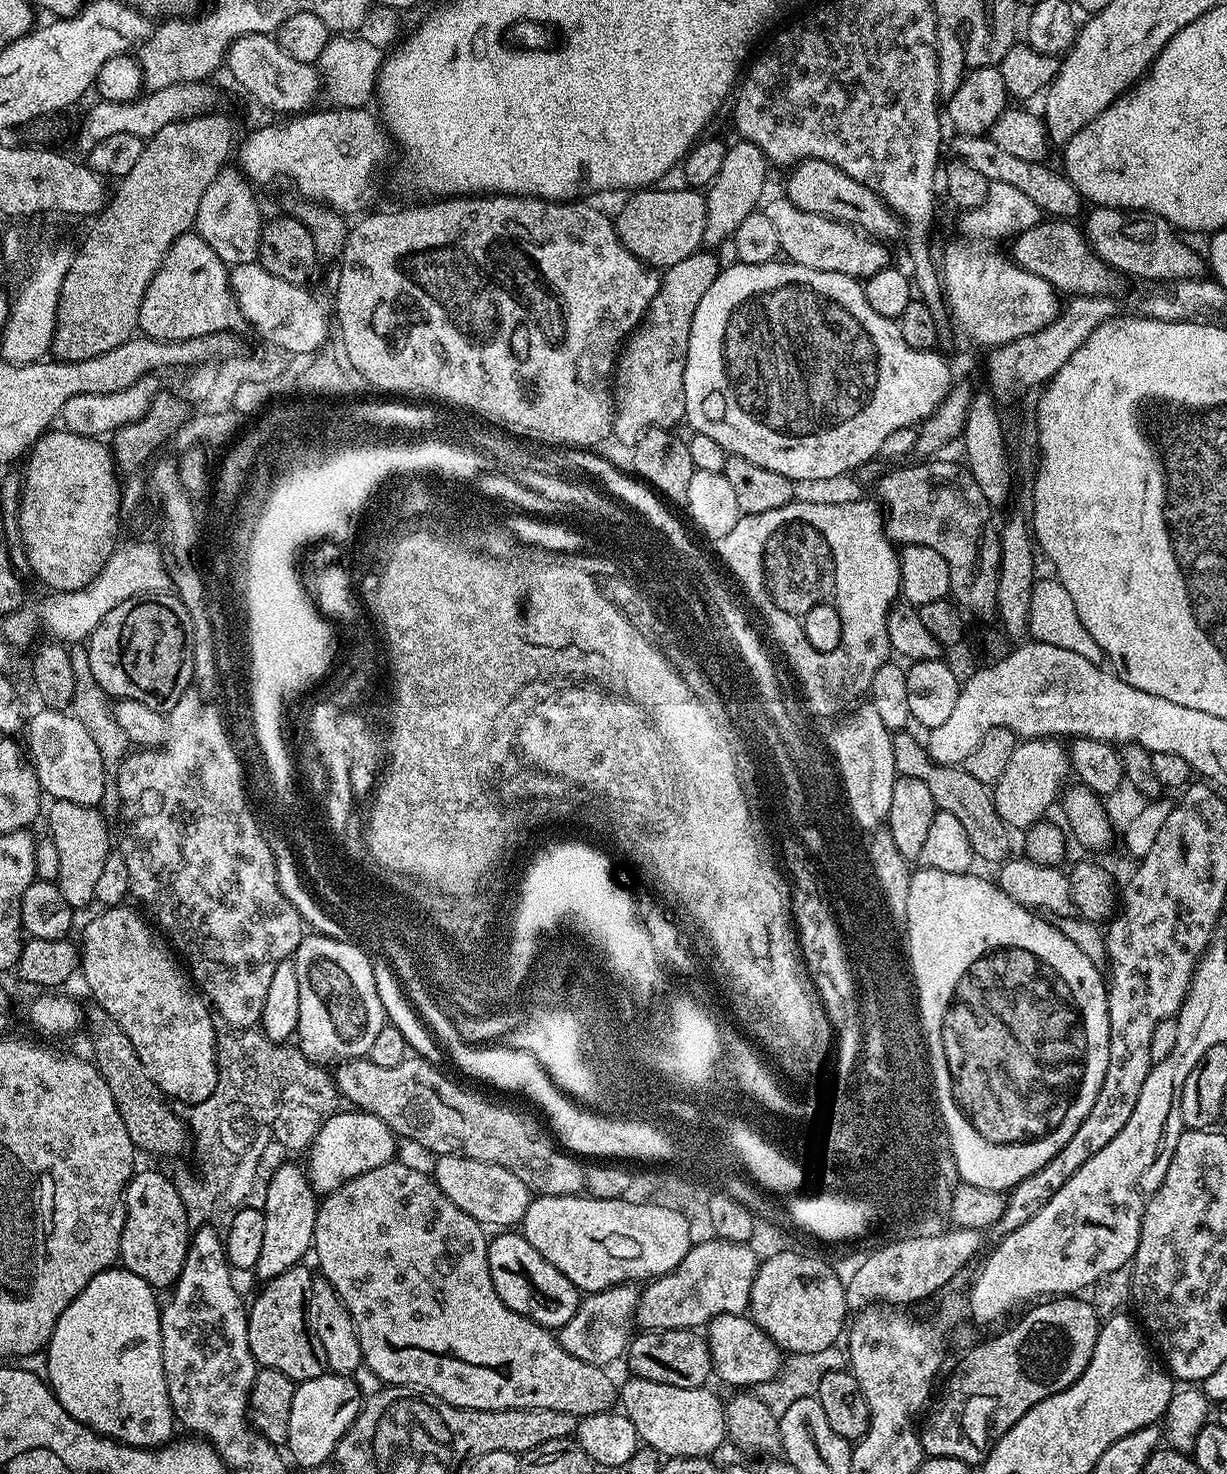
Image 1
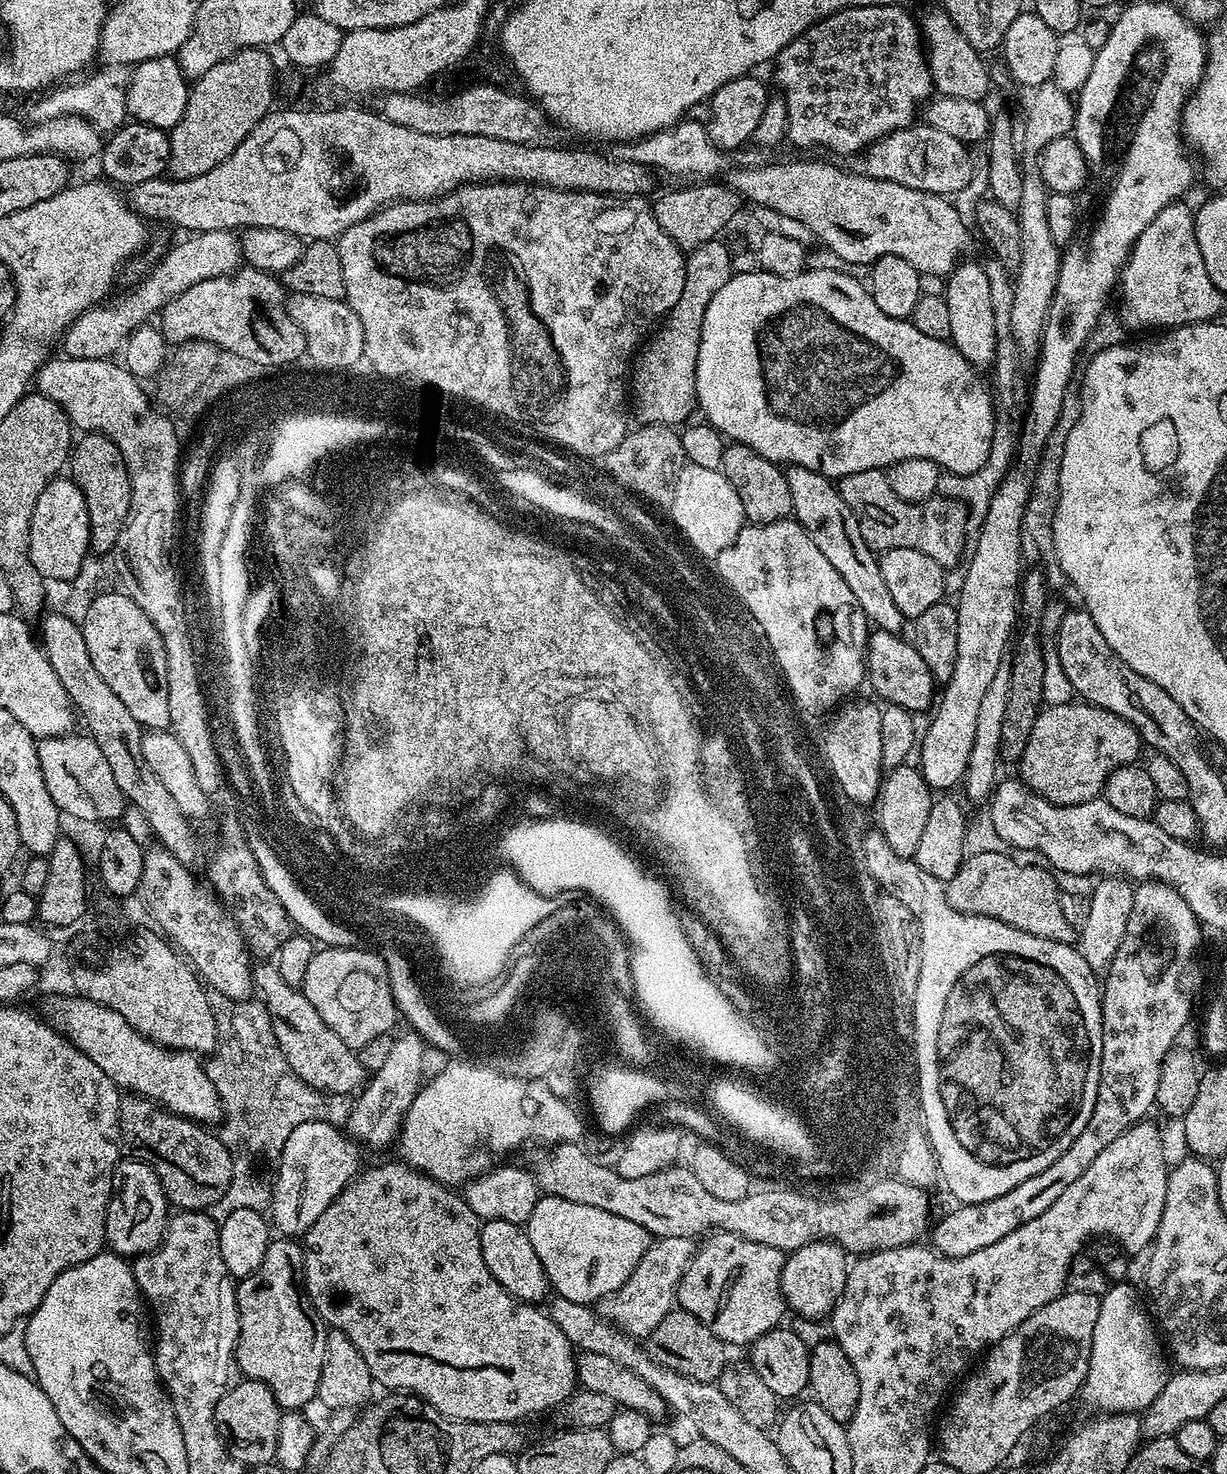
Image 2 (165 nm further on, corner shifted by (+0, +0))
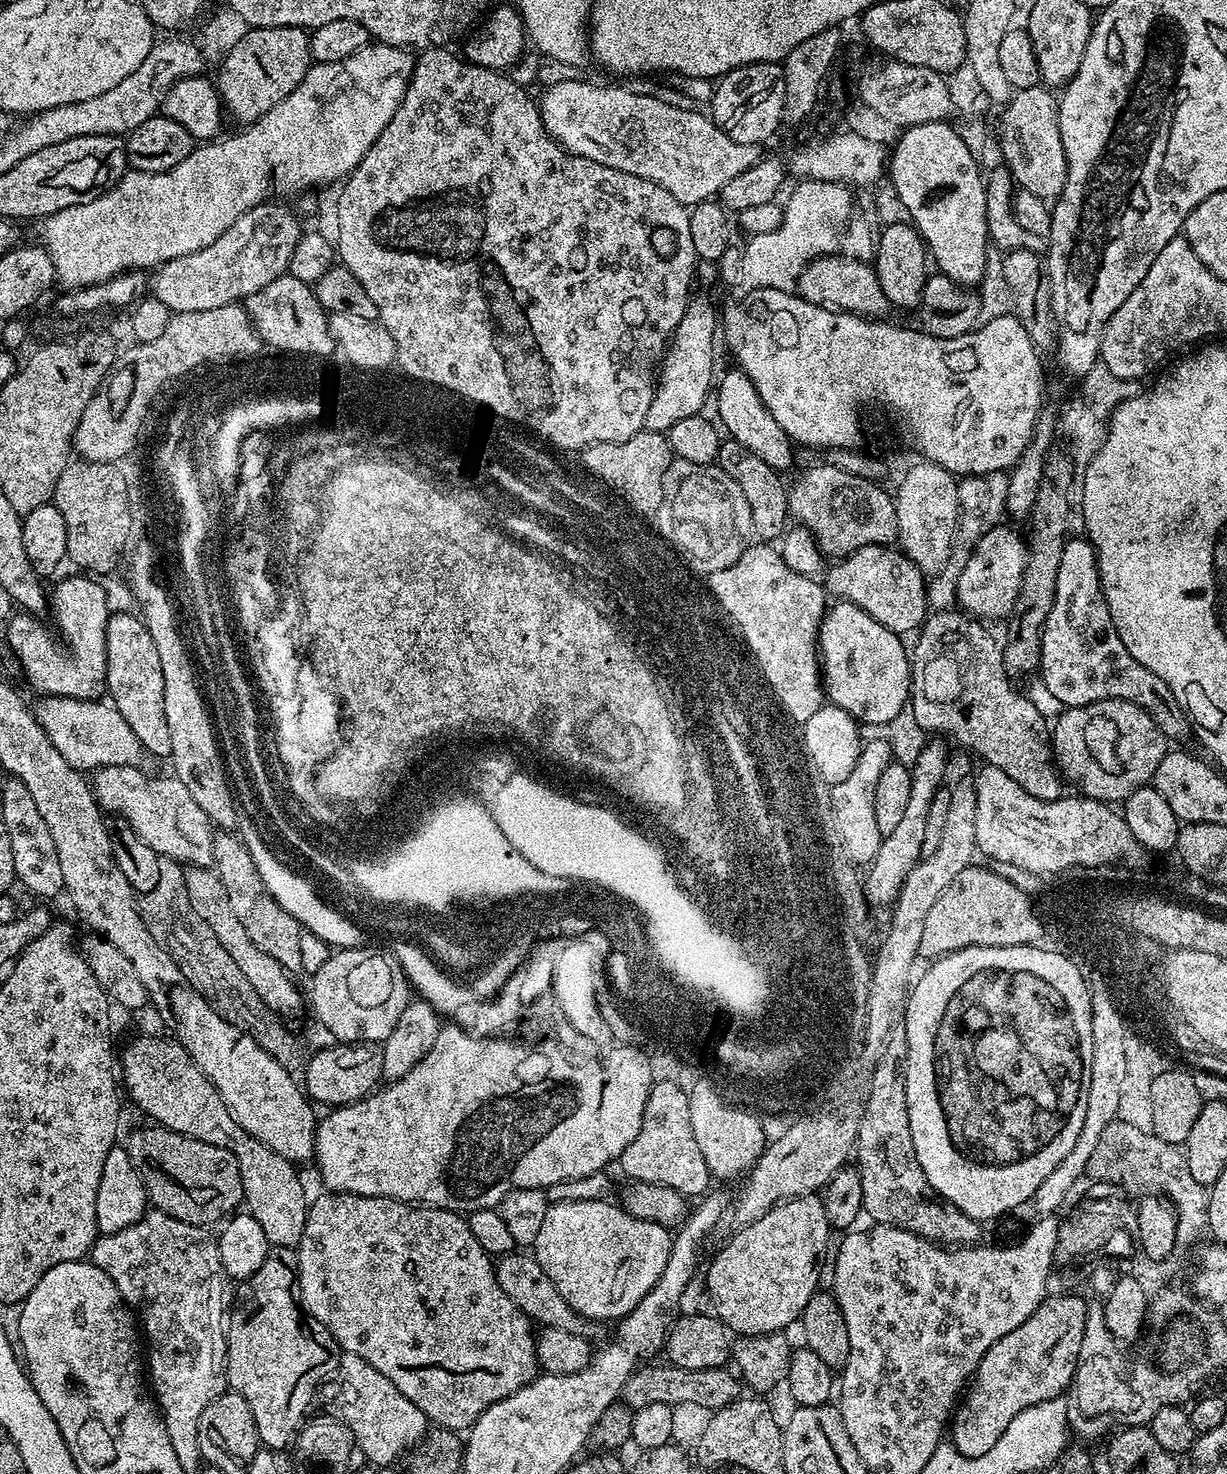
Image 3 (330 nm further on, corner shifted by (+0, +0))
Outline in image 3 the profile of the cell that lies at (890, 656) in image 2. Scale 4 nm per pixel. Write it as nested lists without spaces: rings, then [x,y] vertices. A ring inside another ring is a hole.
[[[848,600],[834,603],[836,604],[831,603],[824,613],[817,640],[825,695],[831,703],[846,710],[861,723],[893,723],[903,708],[905,711],[911,697],[911,661],[907,647],[904,648],[899,633],[886,629],[886,626],[871,618],[861,607]]]

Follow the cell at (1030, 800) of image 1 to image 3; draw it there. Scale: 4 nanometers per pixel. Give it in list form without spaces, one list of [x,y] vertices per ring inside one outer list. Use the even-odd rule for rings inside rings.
[[[1102,699],[1084,707],[1064,709],[1055,717],[1050,730],[1053,759],[1059,773],[1078,784],[1081,795],[1107,804],[1121,803],[1134,790],[1151,783],[1154,771],[1169,749],[1169,741],[1157,723],[1140,706],[1125,699]]]

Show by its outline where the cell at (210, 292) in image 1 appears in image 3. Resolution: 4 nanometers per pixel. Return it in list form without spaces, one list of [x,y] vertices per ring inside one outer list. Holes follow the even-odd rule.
[[[285,274],[274,278],[270,286],[262,286],[258,294],[249,296],[246,307],[261,340],[276,346],[279,353],[301,352],[304,356],[328,356],[332,348],[334,352],[332,332],[328,329],[330,316],[320,305],[313,285]]]

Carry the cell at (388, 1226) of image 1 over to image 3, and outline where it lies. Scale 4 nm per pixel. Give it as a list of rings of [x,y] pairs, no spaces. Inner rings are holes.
[[[321,1191],[321,1196],[311,1201],[306,1214],[306,1226],[296,1248],[298,1270],[300,1271],[300,1302],[309,1316],[318,1318],[330,1330],[330,1334],[340,1344],[344,1352],[358,1354],[378,1370],[386,1374],[414,1406],[422,1410],[433,1425],[453,1430],[467,1430],[494,1402],[502,1402],[522,1386],[526,1386],[538,1375],[536,1362],[536,1338],[533,1321],[529,1320],[510,1298],[506,1298],[502,1286],[498,1286],[496,1266],[493,1257],[479,1245],[478,1239],[471,1233],[467,1219],[461,1213],[445,1208],[429,1208],[419,1204],[408,1204],[404,1200],[395,1200],[385,1196],[359,1196],[349,1192]]]

